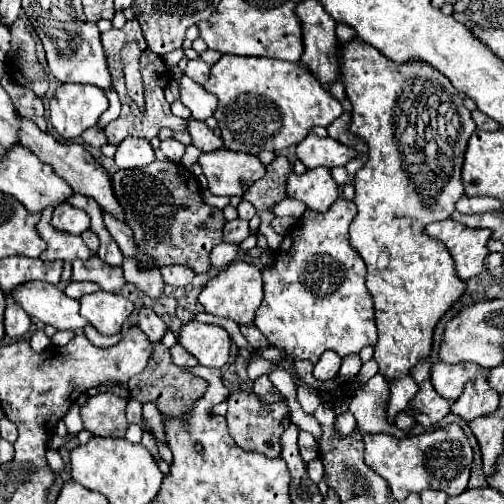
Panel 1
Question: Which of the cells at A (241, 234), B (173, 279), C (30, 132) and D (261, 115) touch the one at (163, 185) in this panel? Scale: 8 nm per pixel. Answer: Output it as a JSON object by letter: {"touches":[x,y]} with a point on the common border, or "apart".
{"A":{"touches":[222,230]},"B":{"touches":[181,265]},"C":{"touches":[117,200]},"D":"apart"}

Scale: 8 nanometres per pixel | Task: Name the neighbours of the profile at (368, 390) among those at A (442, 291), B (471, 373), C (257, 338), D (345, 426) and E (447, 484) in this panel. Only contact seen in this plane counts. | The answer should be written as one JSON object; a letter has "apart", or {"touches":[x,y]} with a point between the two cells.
{"A":{"touches":[388,399]},"B":"apart","C":"apart","D":{"touches":[353,417]},"E":{"touches":[386,433]}}

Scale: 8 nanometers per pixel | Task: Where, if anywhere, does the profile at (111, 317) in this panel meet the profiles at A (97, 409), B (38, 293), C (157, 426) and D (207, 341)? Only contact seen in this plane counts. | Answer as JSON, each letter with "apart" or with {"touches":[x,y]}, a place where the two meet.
{"A":"apart","B":{"touches":[82,315]},"C":"apart","D":"apart"}

